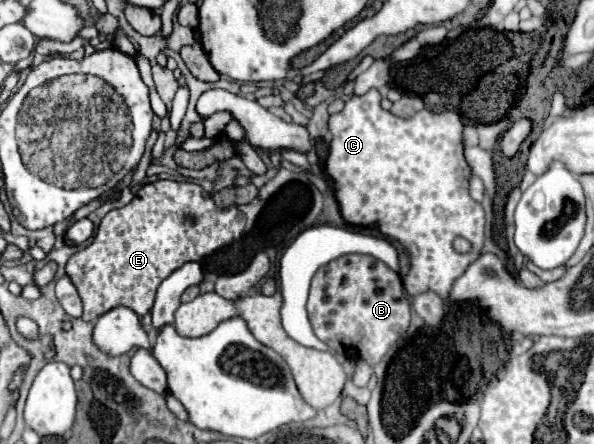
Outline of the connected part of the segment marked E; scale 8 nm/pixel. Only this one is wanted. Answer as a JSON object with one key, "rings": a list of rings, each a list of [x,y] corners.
{"rings":[[[158,180],[142,186],[128,206],[110,210],[102,218],[92,244],[78,250],[66,264],[66,274],[70,276],[72,284],[76,286],[84,302],[84,320],[92,322],[116,306],[128,306],[134,312],[138,312],[138,316],[144,316],[152,308],[156,290],[164,278],[168,278],[182,264],[200,262],[218,248],[240,240],[244,222],[246,222],[244,212],[240,212],[236,206],[230,208],[216,206],[212,196],[194,182]]]}

